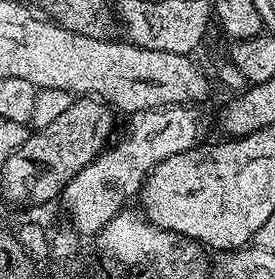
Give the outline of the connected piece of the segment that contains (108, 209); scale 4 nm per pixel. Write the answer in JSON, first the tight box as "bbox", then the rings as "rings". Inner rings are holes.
{"bbox":[60,106,201,236],"rings":[[[196,106],[157,107],[153,111],[138,111],[129,123],[129,132],[125,139],[117,144],[106,146],[101,154],[91,161],[61,192],[60,202],[65,202],[65,211],[69,214],[72,230],[78,236],[96,236],[121,211],[126,210],[128,199],[138,198],[145,178],[167,157],[175,157],[175,153],[183,153],[187,149],[198,146],[197,134],[201,131],[201,115]]]}

